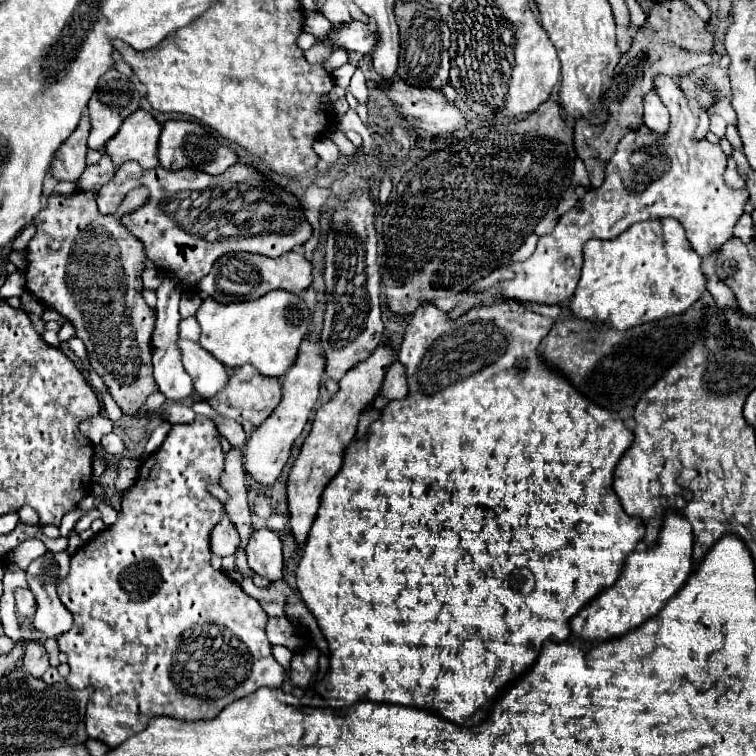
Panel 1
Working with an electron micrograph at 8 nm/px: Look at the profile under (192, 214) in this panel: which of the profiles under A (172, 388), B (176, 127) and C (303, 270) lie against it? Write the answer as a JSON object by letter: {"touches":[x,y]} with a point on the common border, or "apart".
{"A":{"touches":[178,282]},"B":{"touches":[197,170]},"C":{"touches":[242,251]}}

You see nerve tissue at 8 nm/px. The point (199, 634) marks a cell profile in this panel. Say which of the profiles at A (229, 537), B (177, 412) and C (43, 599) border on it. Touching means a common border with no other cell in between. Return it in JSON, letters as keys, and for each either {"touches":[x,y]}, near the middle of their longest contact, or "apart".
{"A":{"touches":[210,533]},"B":{"touches":[185,422]},"C":{"touches":[63,602]}}

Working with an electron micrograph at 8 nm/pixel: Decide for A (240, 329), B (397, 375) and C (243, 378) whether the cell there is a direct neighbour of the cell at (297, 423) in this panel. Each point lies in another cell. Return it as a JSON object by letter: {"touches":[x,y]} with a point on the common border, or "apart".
{"A":{"touches":[297,353]},"B":"apart","C":{"touches":[274,408]}}

